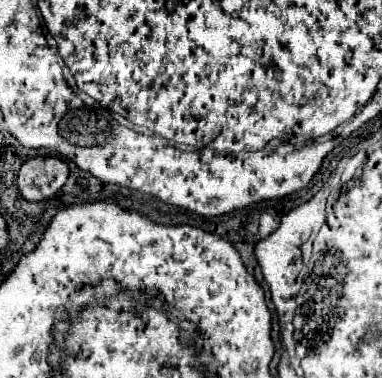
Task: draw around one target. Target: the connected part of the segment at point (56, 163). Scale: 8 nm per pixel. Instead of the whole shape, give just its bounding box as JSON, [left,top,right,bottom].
[18,158,68,202]

